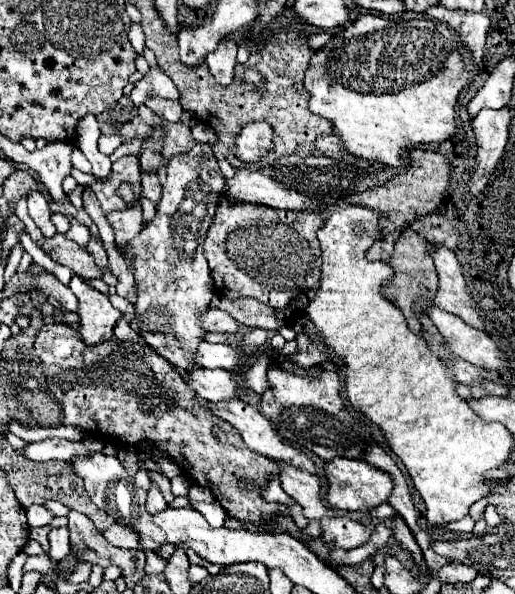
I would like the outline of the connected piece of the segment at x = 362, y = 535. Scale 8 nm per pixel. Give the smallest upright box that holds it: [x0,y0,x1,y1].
[321,518,373,548]

